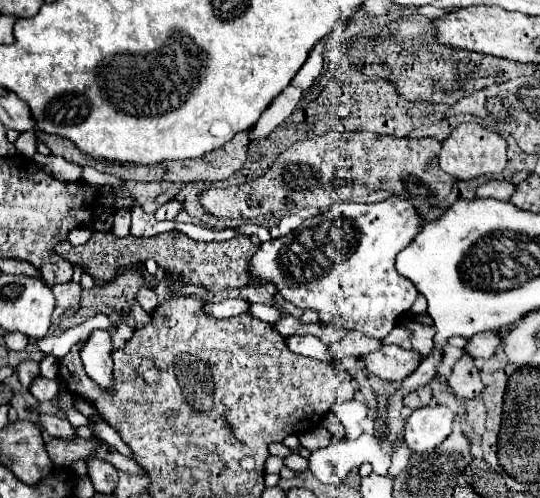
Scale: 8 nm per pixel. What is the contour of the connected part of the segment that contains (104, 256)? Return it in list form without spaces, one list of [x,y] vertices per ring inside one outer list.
[[[169,231],[169,233],[159,233],[155,237],[115,237],[113,233],[95,233],[85,245],[71,245],[69,241],[63,241],[61,245],[55,247],[55,251],[67,259],[69,263],[83,267],[93,279],[97,281],[109,281],[115,277],[115,273],[127,269],[127,267],[139,267],[147,259],[155,259],[159,267],[169,269],[177,273],[181,279],[191,281],[195,285],[205,285],[209,291],[219,291],[225,287],[241,287],[251,283],[251,259],[257,253],[257,245],[251,243],[247,235],[229,239],[229,241],[193,241],[187,235],[179,231]]]

